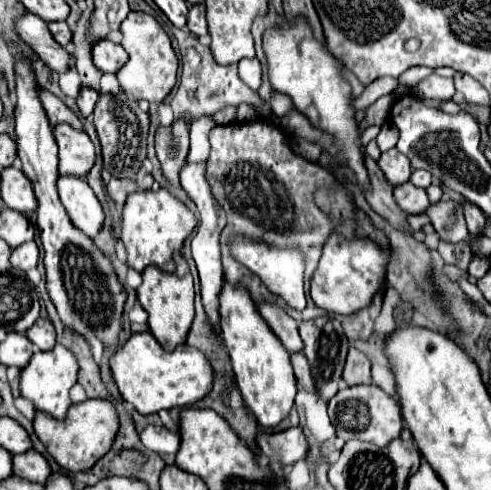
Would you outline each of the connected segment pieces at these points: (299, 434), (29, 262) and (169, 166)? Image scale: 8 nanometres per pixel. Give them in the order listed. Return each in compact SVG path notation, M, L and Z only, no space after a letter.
M289 427L279 433L259 433L255 441L269 461L279 461L283 465L293 465L305 459L309 451L301 427Z
M35 241L23 243L19 249L13 249L13 253L11 253L11 265L21 271L33 269L37 265L37 261L39 261L39 249L37 249Z
M183 119L173 121L169 127L159 127L155 133L155 151L163 175L179 183L179 169L189 153L189 125Z

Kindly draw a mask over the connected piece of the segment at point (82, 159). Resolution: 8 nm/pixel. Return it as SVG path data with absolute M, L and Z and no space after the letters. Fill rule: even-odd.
M57 125L55 139L59 145L59 173L85 179L95 165L95 147L85 131L69 125Z

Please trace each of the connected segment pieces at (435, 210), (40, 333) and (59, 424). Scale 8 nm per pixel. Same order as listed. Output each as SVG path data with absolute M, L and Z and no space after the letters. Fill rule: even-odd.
M443 197L439 203L435 203L427 209L427 215L441 239L451 241L451 243L469 239L469 229L467 229L465 217L463 217L461 203L453 201L449 197Z
M37 319L35 325L27 331L27 337L41 351L51 351L55 347L55 329L49 319Z
M87 399L83 403L71 405L69 413L63 421L55 421L53 417L47 417L47 413L35 415L33 421L37 437L47 447L49 455L67 471L87 471L91 469L113 445L115 433L119 429L119 415L111 401L107 399Z

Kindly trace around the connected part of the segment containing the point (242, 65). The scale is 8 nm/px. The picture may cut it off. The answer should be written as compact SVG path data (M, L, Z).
M243 59L239 61L239 77L251 87L251 89L259 89L261 85L261 65L259 59Z

